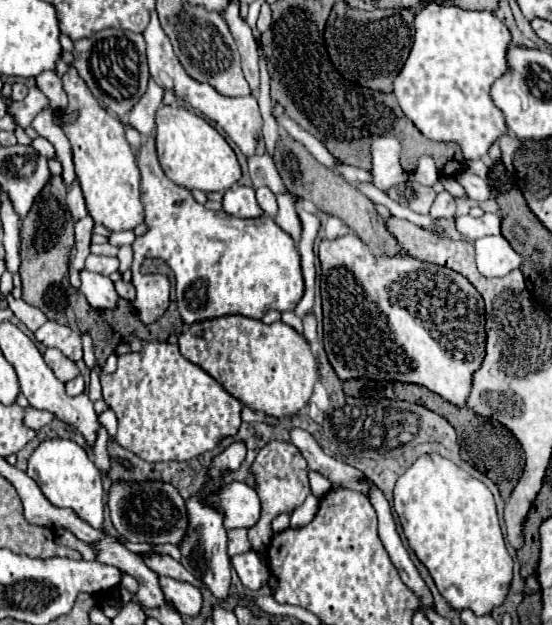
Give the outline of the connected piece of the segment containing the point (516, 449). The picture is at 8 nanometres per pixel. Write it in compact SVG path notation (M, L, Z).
M394 383L392 385L392 399L404 399L404 401L410 401L410 403L418 403L418 405L442 415L454 427L454 431L458 435L458 443L460 443L460 449L462 449L462 459L466 463L470 463L474 469L478 469L480 473L484 473L488 479L492 479L498 485L504 501L510 497L510 493L514 491L514 487L516 487L516 483L522 475L524 451L506 427L502 427L498 421L478 417L470 409L460 409L460 407L444 401L436 393L428 391L426 387L420 387L420 385Z

